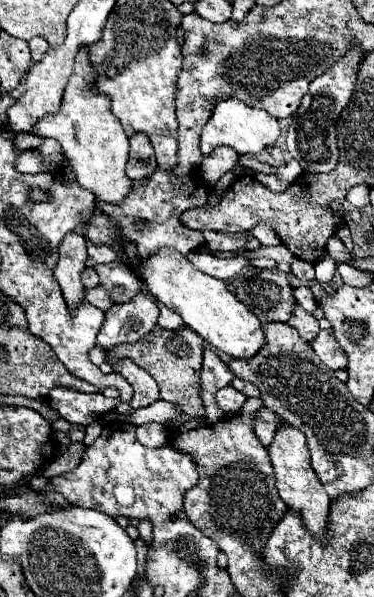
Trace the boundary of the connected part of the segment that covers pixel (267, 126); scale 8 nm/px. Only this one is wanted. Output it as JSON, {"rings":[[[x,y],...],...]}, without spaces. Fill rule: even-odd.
{"rings":[[[225,99],[217,103],[215,115],[209,117],[209,121],[202,129],[200,150],[203,156],[207,157],[217,145],[231,145],[239,155],[245,155],[245,153],[255,155],[267,149],[269,145],[273,145],[279,139],[279,133],[281,131],[279,131],[277,119],[271,117],[267,111],[247,107],[239,99]]]}

